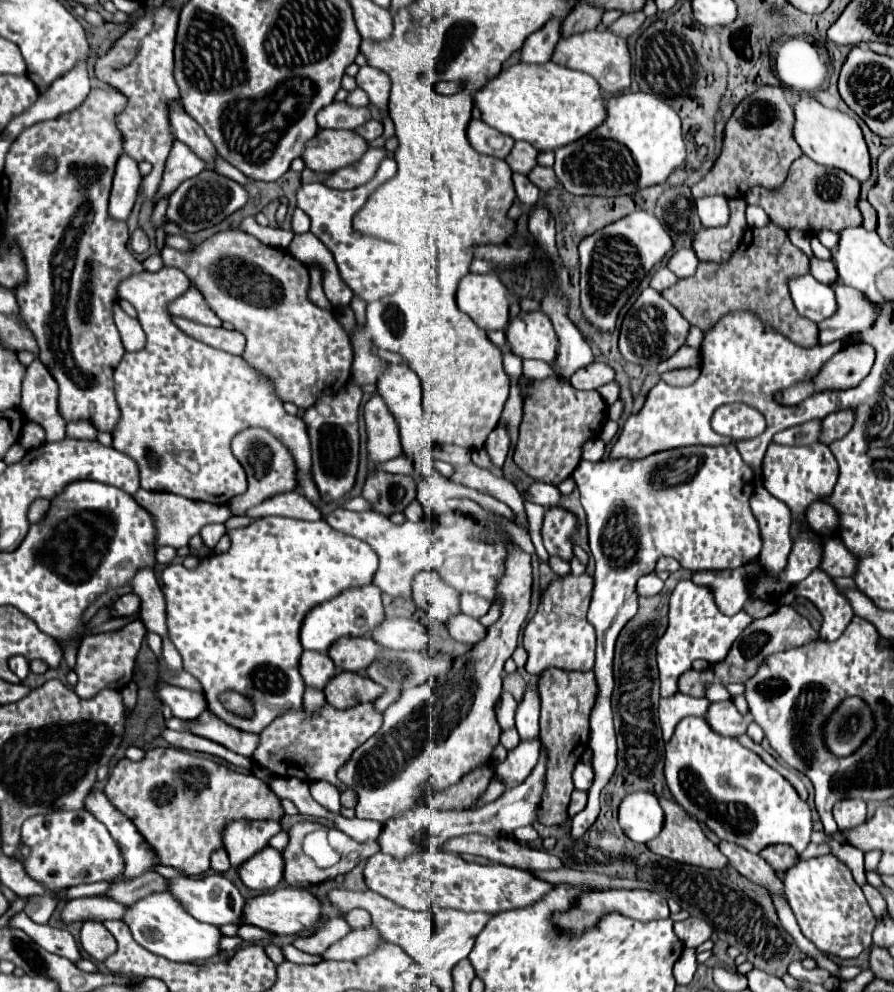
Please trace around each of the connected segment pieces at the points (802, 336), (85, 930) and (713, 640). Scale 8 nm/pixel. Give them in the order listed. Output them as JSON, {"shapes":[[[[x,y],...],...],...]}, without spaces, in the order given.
{"shapes":[[[[768,224],[766,228],[748,228],[744,242],[728,262],[700,262],[698,272],[692,278],[678,280],[678,284],[664,290],[662,296],[670,300],[692,326],[698,326],[704,332],[730,312],[752,312],[772,330],[794,340],[798,346],[810,348],[820,344],[818,326],[794,310],[788,290],[790,278],[808,272],[808,256],[798,250],[778,226]]],[[[86,922],[80,932],[80,944],[92,960],[104,962],[116,950],[114,936],[100,922]]],[[[682,580],[672,596],[670,596],[670,624],[664,636],[658,642],[658,668],[660,668],[660,696],[670,698],[678,694],[678,678],[692,670],[692,662],[698,658],[722,662],[726,654],[730,652],[730,646],[736,642],[738,634],[750,626],[750,622],[756,620],[746,610],[740,610],[734,616],[726,616],[718,610],[714,602],[714,592],[708,586],[688,584],[688,580]]]]}

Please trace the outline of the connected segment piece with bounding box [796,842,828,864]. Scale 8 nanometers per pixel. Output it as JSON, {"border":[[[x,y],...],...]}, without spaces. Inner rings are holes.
{"border":[[[810,843],[806,850],[804,850],[802,853],[799,853],[799,856],[796,860],[796,864],[798,864],[801,861],[809,860],[810,858],[817,857],[820,855],[825,855],[826,852],[828,852],[828,846],[825,844],[814,844]]]}

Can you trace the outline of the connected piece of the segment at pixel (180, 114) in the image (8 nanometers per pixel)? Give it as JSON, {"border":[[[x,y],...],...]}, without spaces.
{"border":[[[170,102],[170,126],[174,130],[174,136],[188,144],[204,162],[206,168],[214,168],[212,160],[214,160],[214,146],[212,142],[206,138],[202,126],[198,126],[198,122],[194,122],[194,118],[190,118],[190,114],[186,114],[184,106],[178,102]]]}

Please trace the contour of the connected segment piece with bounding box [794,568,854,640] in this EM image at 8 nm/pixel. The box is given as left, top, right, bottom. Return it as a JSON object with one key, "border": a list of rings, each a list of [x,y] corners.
{"border":[[[820,568],[810,578],[798,582],[794,590],[798,596],[804,596],[818,604],[818,610],[824,616],[820,628],[820,638],[824,640],[836,640],[854,618],[854,610],[848,598],[839,591],[834,580]]]}

